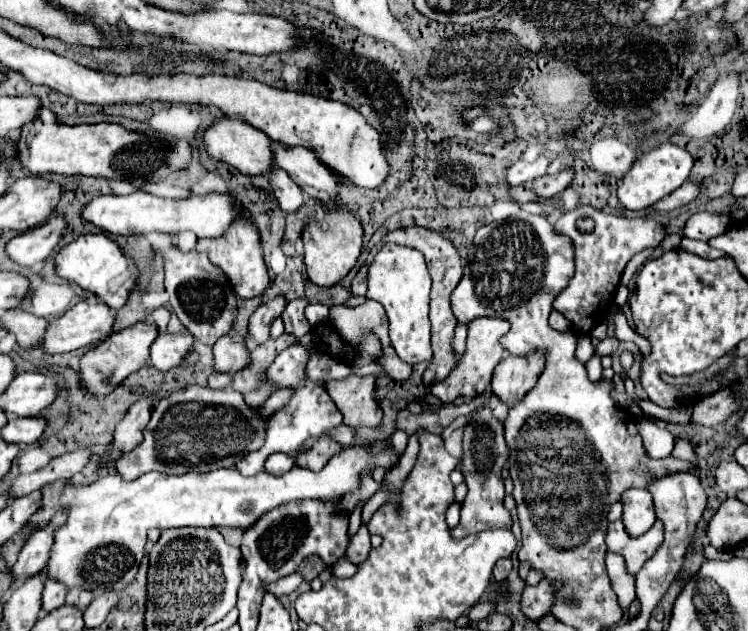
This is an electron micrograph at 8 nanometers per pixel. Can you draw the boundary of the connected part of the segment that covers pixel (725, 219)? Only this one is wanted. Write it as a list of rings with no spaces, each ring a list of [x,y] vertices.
[[[694,213],[684,225],[684,237],[696,239],[696,241],[710,241],[712,237],[724,233],[724,229],[730,227],[732,217],[724,213]]]

